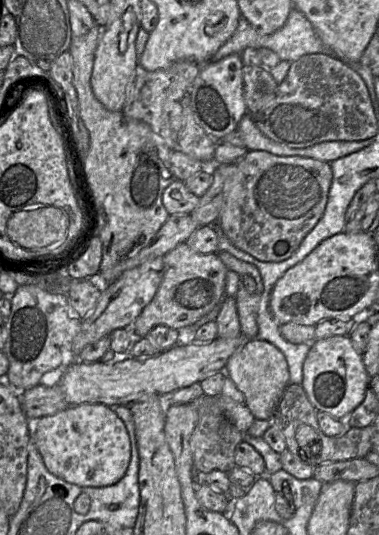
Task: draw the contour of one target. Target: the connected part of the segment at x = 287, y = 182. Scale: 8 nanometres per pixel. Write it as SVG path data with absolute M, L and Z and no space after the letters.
M262 150L248 151L233 163L236 165L236 172L226 180L225 203L218 225L235 247L256 259L265 262L286 260L325 211L333 178L330 163L302 156L277 156Z

